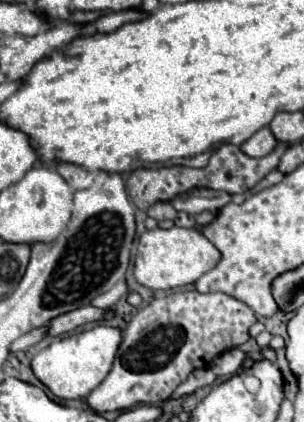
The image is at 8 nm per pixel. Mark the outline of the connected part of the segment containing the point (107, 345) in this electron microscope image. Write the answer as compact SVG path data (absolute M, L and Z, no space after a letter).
M96 325L88 331L58 339L42 349L32 359L34 375L60 399L78 399L90 395L94 387L98 387L112 369L114 355L124 339L124 331L116 327Z

